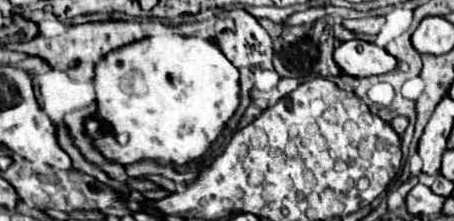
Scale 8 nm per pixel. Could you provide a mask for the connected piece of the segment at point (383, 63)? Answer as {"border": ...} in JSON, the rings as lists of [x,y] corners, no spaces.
{"border":[[[364,40],[342,42],[334,52],[334,60],[344,74],[358,78],[384,74],[396,68],[394,56],[390,56],[384,48]]]}

